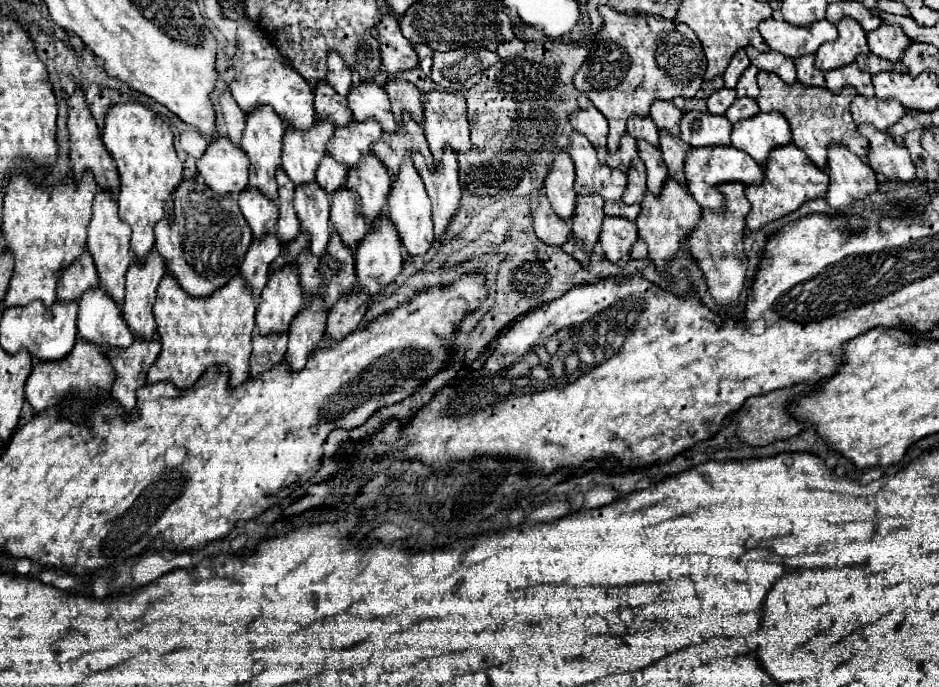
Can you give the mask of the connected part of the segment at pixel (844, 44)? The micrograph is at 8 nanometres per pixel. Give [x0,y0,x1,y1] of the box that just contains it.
[816,17,870,71]

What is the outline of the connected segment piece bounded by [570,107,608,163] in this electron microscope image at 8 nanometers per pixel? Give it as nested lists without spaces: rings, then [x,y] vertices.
[[[588,107],[588,109],[578,109],[576,113],[572,113],[570,123],[574,127],[574,131],[582,133],[588,137],[588,141],[594,145],[598,159],[604,163],[608,149],[606,149],[606,135],[608,135],[608,121],[604,119],[604,115],[596,109],[596,107]]]

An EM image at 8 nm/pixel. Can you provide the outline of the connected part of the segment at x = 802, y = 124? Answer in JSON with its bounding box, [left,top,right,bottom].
[756,71,868,169]

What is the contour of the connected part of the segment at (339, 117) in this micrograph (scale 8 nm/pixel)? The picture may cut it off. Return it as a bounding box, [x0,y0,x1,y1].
[314,81,354,127]

